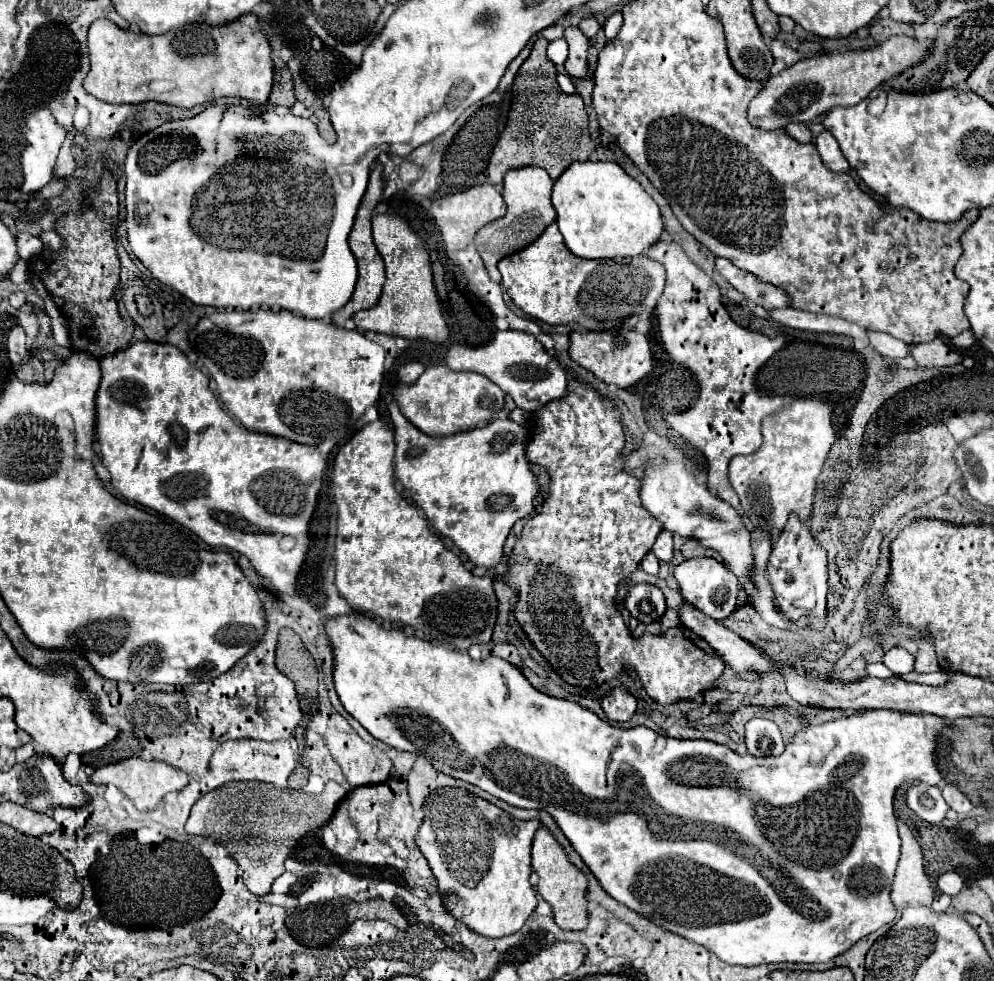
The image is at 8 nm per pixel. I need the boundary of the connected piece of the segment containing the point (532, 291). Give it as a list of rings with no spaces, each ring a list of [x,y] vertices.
[[[555,224],[547,226],[545,232],[527,248],[503,258],[499,262],[499,272],[503,276],[501,284],[505,292],[511,296],[517,308],[521,308],[531,318],[537,318],[545,324],[567,324],[573,330],[619,330],[619,328],[635,328],[639,320],[645,320],[651,316],[665,284],[665,268],[647,258],[615,258],[615,260],[583,260],[567,252],[561,232]]]

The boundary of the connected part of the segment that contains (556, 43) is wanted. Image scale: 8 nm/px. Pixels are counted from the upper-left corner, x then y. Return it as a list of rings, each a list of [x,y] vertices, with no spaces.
[[[563,38],[549,42],[547,56],[549,56],[549,60],[551,60],[557,68],[563,68],[563,64],[565,64],[565,60],[567,60],[567,52],[569,52],[569,50],[567,50],[567,42],[565,42]]]

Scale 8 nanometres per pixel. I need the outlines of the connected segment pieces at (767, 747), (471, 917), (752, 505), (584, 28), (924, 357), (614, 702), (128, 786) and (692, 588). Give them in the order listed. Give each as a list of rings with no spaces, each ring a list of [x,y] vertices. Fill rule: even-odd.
[[[749,720],[745,726],[745,744],[753,756],[777,756],[785,750],[781,732],[771,720]]]
[[[459,788],[443,790],[441,800],[435,794],[425,802],[425,818],[417,832],[417,846],[427,858],[437,880],[439,894],[447,912],[485,938],[503,938],[519,932],[537,906],[537,892],[531,886],[531,842],[539,828],[539,820],[517,820],[483,798]]]
[[[797,398],[789,408],[767,416],[761,430],[761,448],[747,456],[733,456],[729,480],[741,500],[743,518],[747,518],[755,530],[779,534],[791,512],[795,512],[801,522],[807,522],[811,516],[817,476],[835,442],[831,408],[817,398]]]
[[[587,18],[587,20],[581,20],[581,24],[579,24],[579,28],[581,28],[581,32],[587,36],[587,38],[593,38],[597,32],[599,32],[599,22],[595,20],[595,18]]]
[[[937,338],[925,344],[911,346],[911,356],[915,358],[919,368],[939,368],[939,366],[953,366],[963,360],[959,352],[955,352],[945,340]]]
[[[613,688],[603,700],[601,700],[601,708],[605,712],[605,716],[609,720],[615,722],[627,722],[635,710],[637,710],[637,702],[633,698],[631,692],[627,692],[625,688]]]
[[[127,758],[121,760],[117,764],[107,764],[101,766],[99,770],[95,770],[95,774],[91,776],[93,784],[113,784],[117,786],[133,804],[137,810],[141,812],[149,812],[153,808],[157,808],[157,804],[161,802],[161,798],[167,792],[179,792],[189,784],[189,778],[185,772],[175,770],[173,766],[165,764],[165,762],[157,762],[157,760],[143,760],[143,758]]]
[[[695,556],[689,560],[683,560],[679,566],[673,568],[673,576],[679,582],[679,590],[683,598],[699,608],[703,614],[715,618],[715,620],[725,620],[737,604],[737,592],[739,592],[739,582],[737,576],[719,560],[707,558],[707,556]]]

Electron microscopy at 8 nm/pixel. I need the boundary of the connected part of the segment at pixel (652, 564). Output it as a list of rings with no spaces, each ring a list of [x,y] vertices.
[[[649,552],[649,554],[643,558],[641,566],[643,566],[645,572],[649,572],[649,574],[653,574],[653,576],[659,574],[659,560],[657,560],[657,556],[655,556],[653,552]]]

